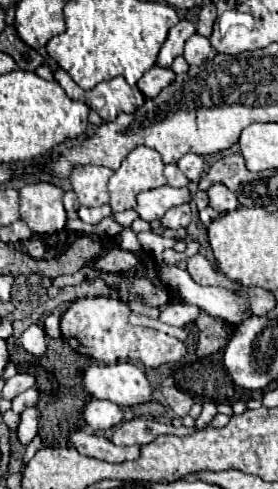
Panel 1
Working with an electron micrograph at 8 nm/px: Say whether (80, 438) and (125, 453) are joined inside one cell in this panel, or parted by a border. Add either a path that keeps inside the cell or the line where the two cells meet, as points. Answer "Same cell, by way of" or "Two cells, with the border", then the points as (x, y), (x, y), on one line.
Same cell, by way of (103, 444)

